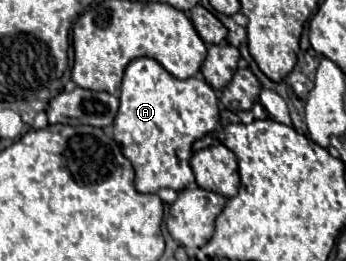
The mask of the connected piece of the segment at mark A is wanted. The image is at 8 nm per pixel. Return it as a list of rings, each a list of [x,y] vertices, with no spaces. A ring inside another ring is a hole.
[[[136,58],[126,66],[120,108],[114,118],[114,140],[136,172],[136,190],[150,194],[160,188],[184,190],[194,182],[188,164],[192,144],[218,124],[220,110],[212,86],[202,78],[178,80],[154,58]]]

